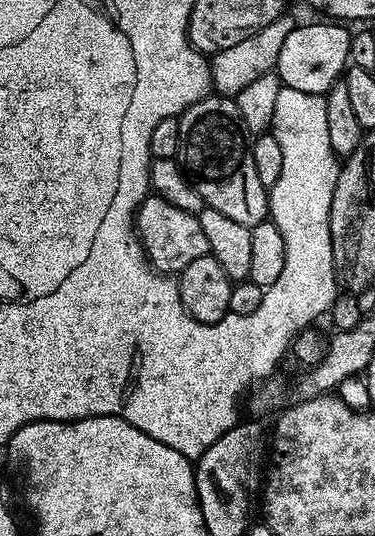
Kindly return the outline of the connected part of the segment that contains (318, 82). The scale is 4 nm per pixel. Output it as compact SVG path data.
M323 22L327 24L307 24L304 28L295 26L285 42L280 48L280 56L276 60L275 67L277 75L286 87L293 90L305 90L306 92L317 92L320 94L327 93L334 84L340 83L341 77L344 75L345 69L351 59L349 54L349 46L351 45L352 29L347 26L336 26L331 22Z

